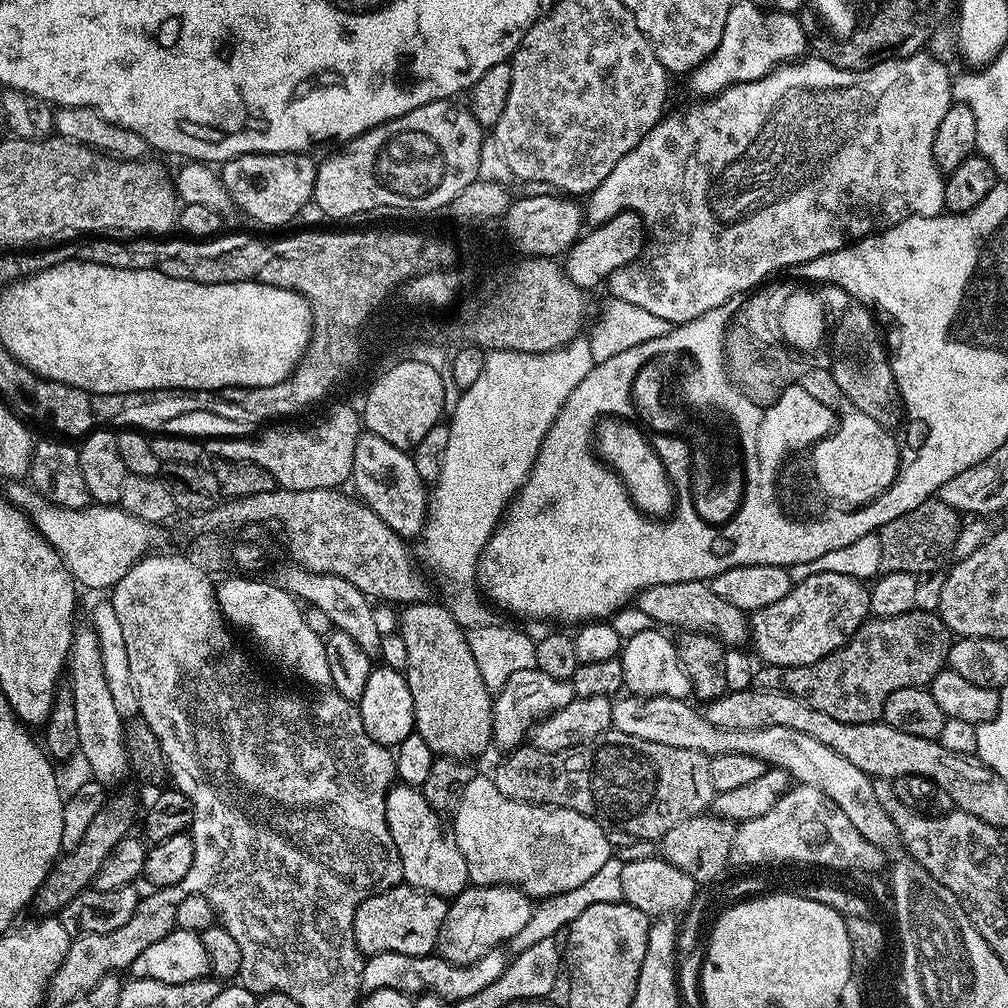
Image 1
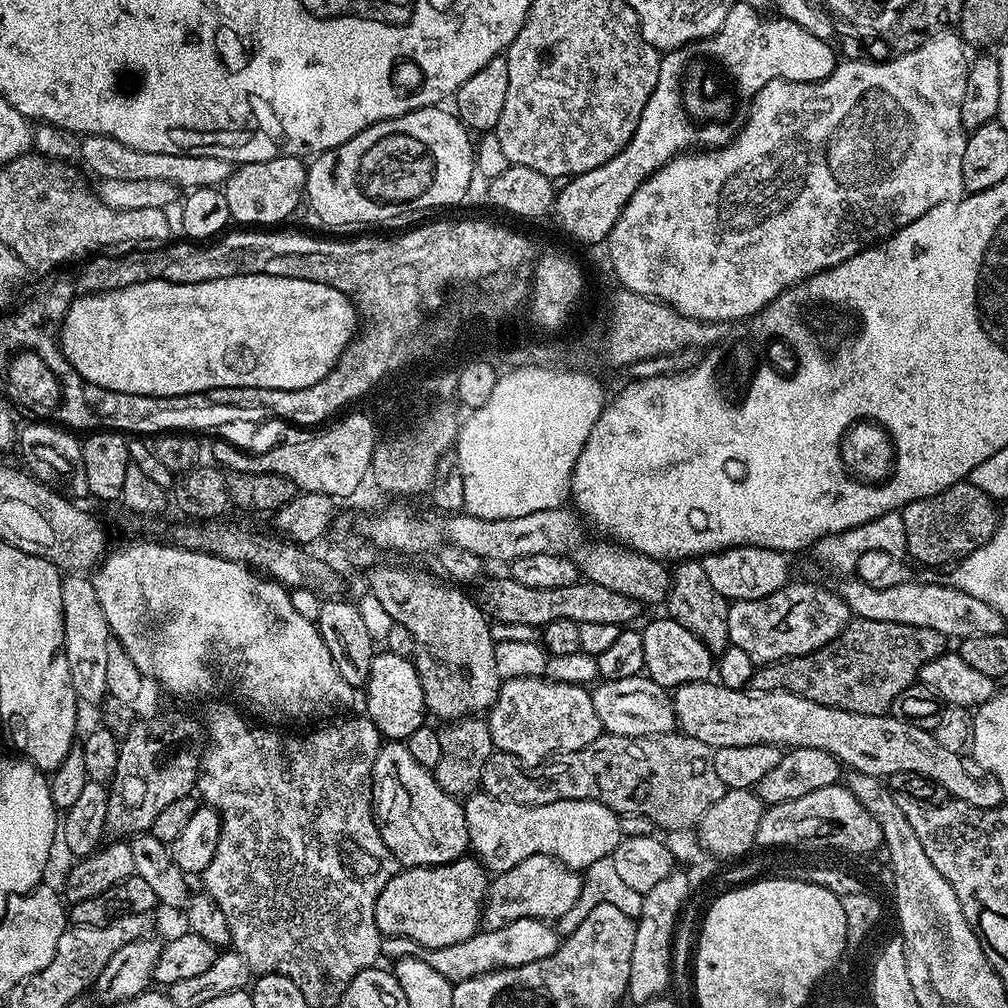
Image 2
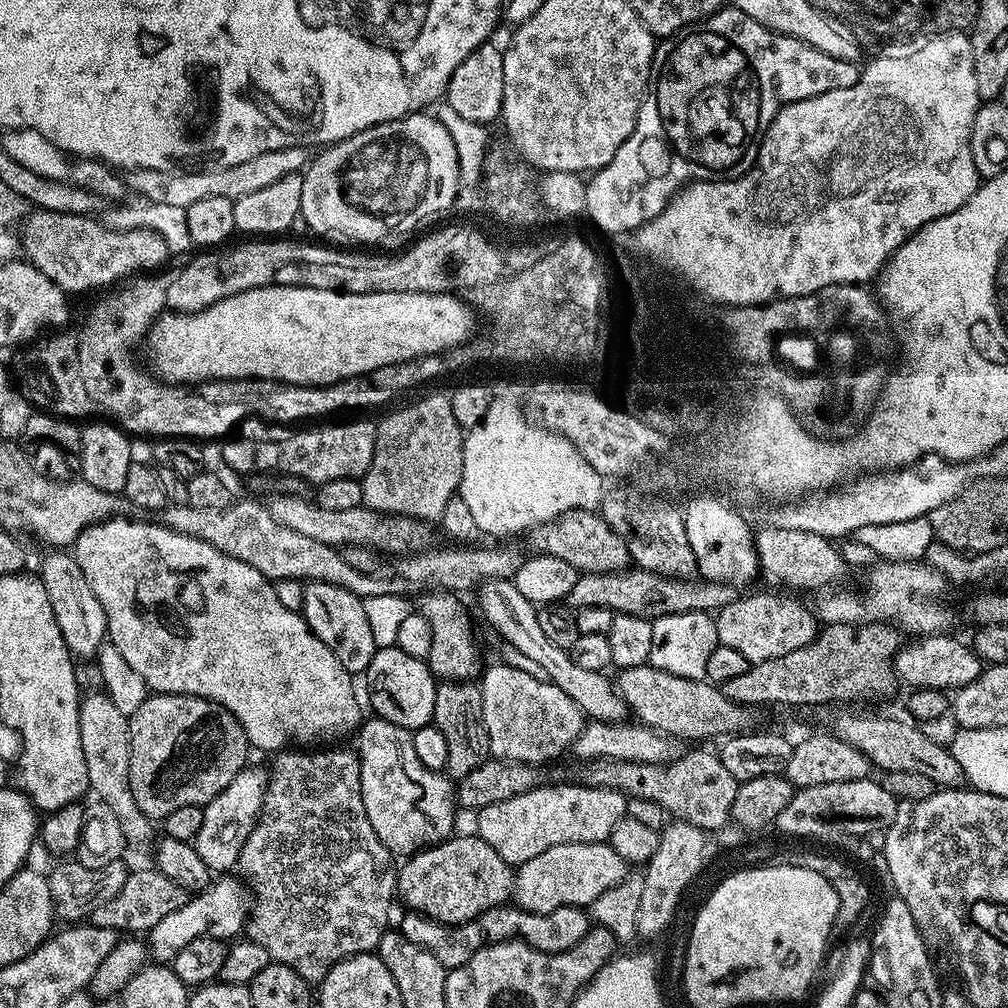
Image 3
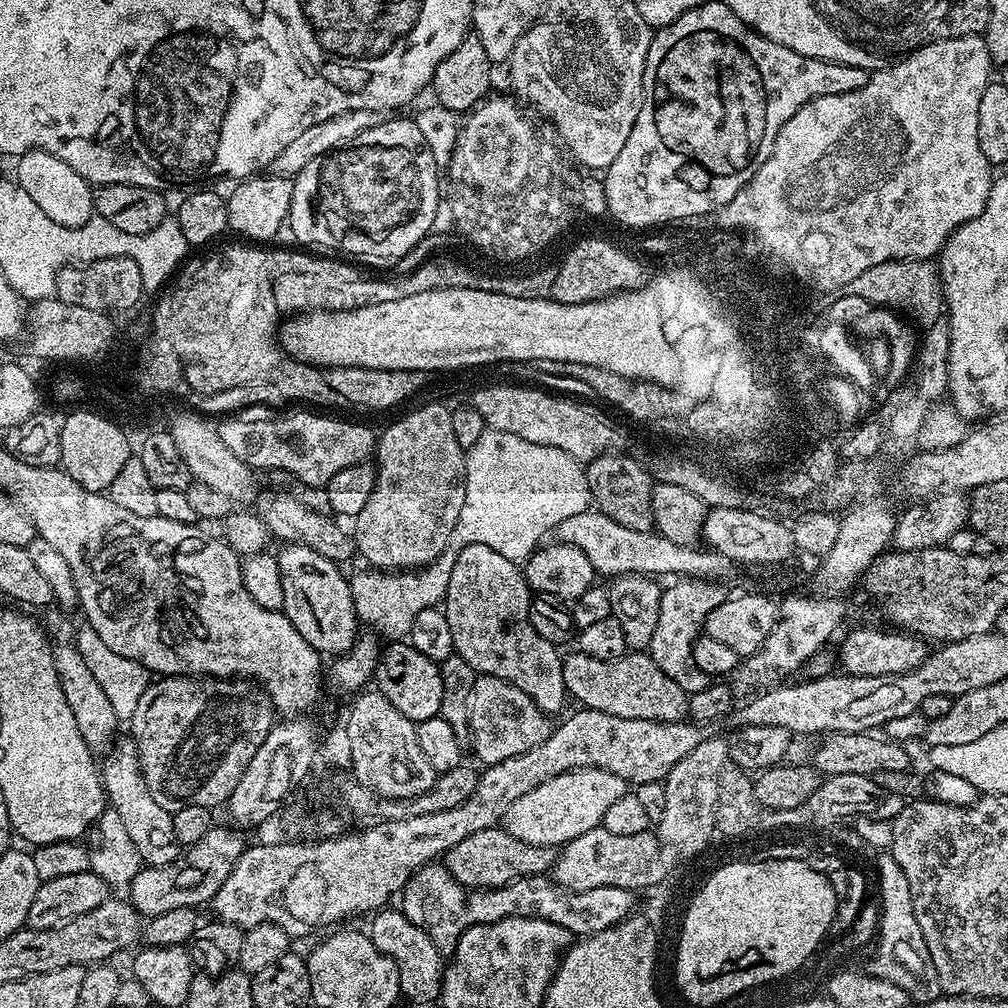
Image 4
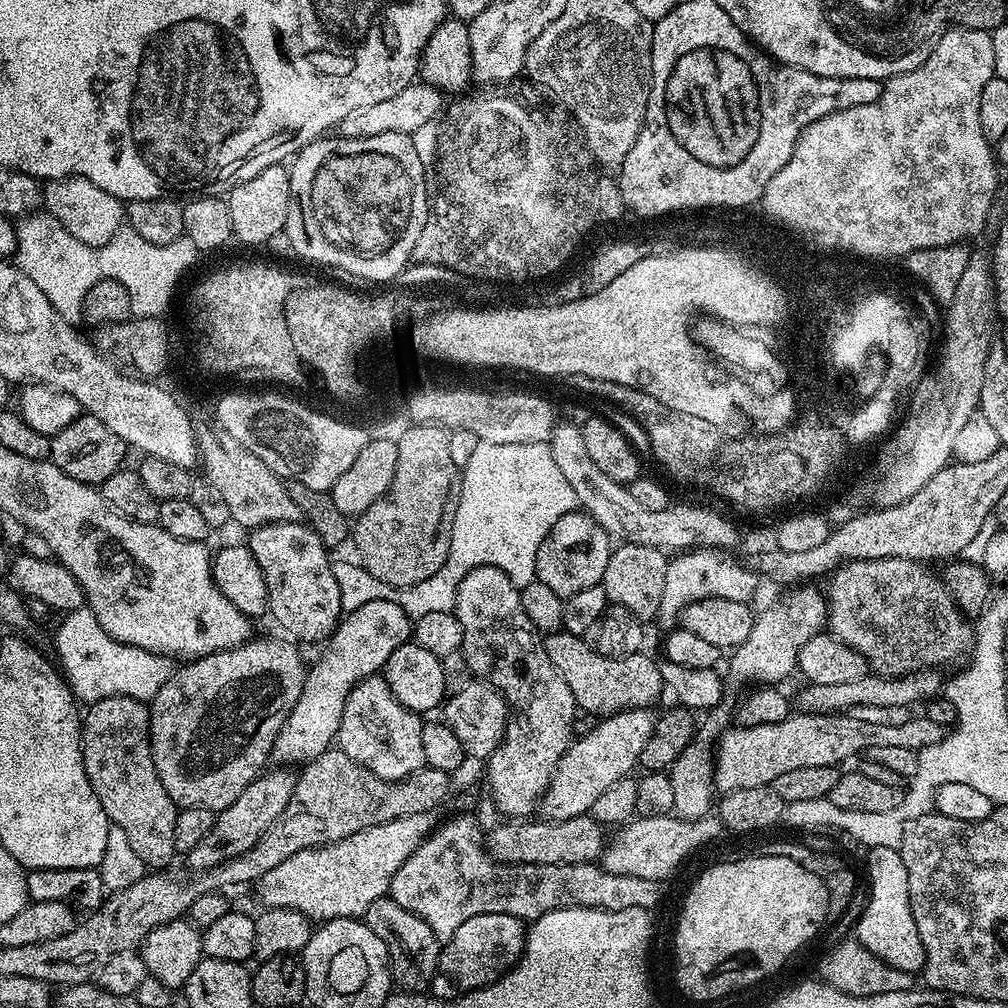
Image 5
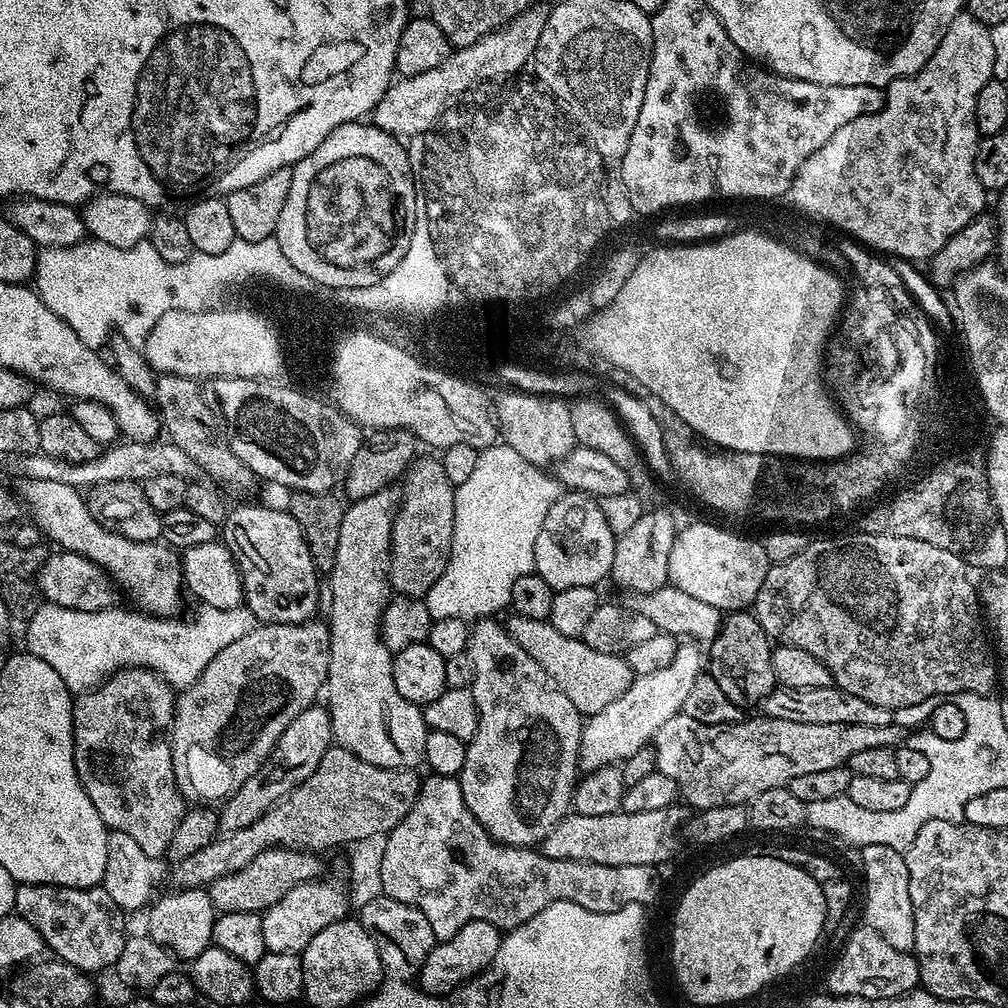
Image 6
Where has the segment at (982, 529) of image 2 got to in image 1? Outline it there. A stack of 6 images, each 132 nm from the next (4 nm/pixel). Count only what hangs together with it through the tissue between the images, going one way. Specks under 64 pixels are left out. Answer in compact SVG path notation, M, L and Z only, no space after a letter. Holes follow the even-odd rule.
M938 498L922 502L922 506L902 514L902 518L894 518L894 522L886 522L878 533L882 546L881 573L934 571L948 555L951 557L955 553L961 527L961 513Z

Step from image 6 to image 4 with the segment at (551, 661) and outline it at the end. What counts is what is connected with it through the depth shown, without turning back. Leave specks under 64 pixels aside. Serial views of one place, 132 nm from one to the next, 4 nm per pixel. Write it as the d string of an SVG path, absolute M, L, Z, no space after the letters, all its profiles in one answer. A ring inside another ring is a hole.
M573 650L563 657L563 662L564 691L577 700L577 705L602 710L602 714L614 714L614 718L683 720L688 716L689 693L662 674L647 651L632 650L617 660L603 660Z

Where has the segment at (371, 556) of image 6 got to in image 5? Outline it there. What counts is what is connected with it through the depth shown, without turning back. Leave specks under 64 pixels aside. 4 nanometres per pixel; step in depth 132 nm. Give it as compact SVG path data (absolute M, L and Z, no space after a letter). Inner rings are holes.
M383 675L368 676L350 690L342 710L338 746L354 762L366 766L378 778L404 780L419 768L425 767L422 754L424 724L417 713L411 712L390 690Z

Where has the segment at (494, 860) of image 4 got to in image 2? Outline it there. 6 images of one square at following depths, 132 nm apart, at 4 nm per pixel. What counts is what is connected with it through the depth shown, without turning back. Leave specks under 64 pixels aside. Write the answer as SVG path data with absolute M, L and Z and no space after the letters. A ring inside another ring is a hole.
M468 854L449 864L404 868L397 871L396 876L390 878L390 882L386 882L382 894L378 894L378 902L374 906L374 922L381 937L410 938L427 948L454 946L454 942L466 942L466 938L473 936L481 927L484 897L488 895L489 883L490 876L484 865Z

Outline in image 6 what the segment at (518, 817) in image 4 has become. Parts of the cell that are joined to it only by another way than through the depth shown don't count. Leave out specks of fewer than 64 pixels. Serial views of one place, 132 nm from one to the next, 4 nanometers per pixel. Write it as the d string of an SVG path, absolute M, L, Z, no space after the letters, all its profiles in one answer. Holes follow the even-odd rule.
M681 639L668 666L662 666L662 670L653 670L650 674L636 676L622 698L614 698L610 706L587 717L580 730L579 763L588 770L600 768L604 764L619 765L628 760L630 754L638 754L638 750L649 747L652 737L663 723L683 713L688 692L702 674L700 648L697 641Z

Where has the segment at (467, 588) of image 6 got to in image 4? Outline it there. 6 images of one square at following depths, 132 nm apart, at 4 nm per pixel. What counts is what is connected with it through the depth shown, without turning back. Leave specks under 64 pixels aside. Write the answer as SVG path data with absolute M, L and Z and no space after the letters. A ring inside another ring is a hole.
M485 430L466 453L465 505L458 515L454 535L457 545L490 546L506 558L523 562L558 522L589 511L585 469L581 461L562 450L531 444L514 434ZM366 570L355 577L351 577L352 597L354 598L354 610L356 619L361 625L375 630L381 637L392 642L400 642L410 634L410 626L414 626L414 618L427 608L434 608L444 603L444 595L448 589L447 575L440 576L416 576L420 574L405 574L403 571Z

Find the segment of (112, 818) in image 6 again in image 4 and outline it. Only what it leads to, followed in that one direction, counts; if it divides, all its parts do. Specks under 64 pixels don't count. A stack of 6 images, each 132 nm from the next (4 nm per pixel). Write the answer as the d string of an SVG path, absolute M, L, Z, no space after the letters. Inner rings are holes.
M131 738L117 739L111 756L112 761L102 768L104 794L113 810L122 817L122 823L130 833L130 842L134 842L141 861L148 866L175 864L182 854L182 846L178 838L174 838L172 813L158 806L154 794L150 794L150 786L146 786L146 778L140 769L140 755L136 749L136 741Z

